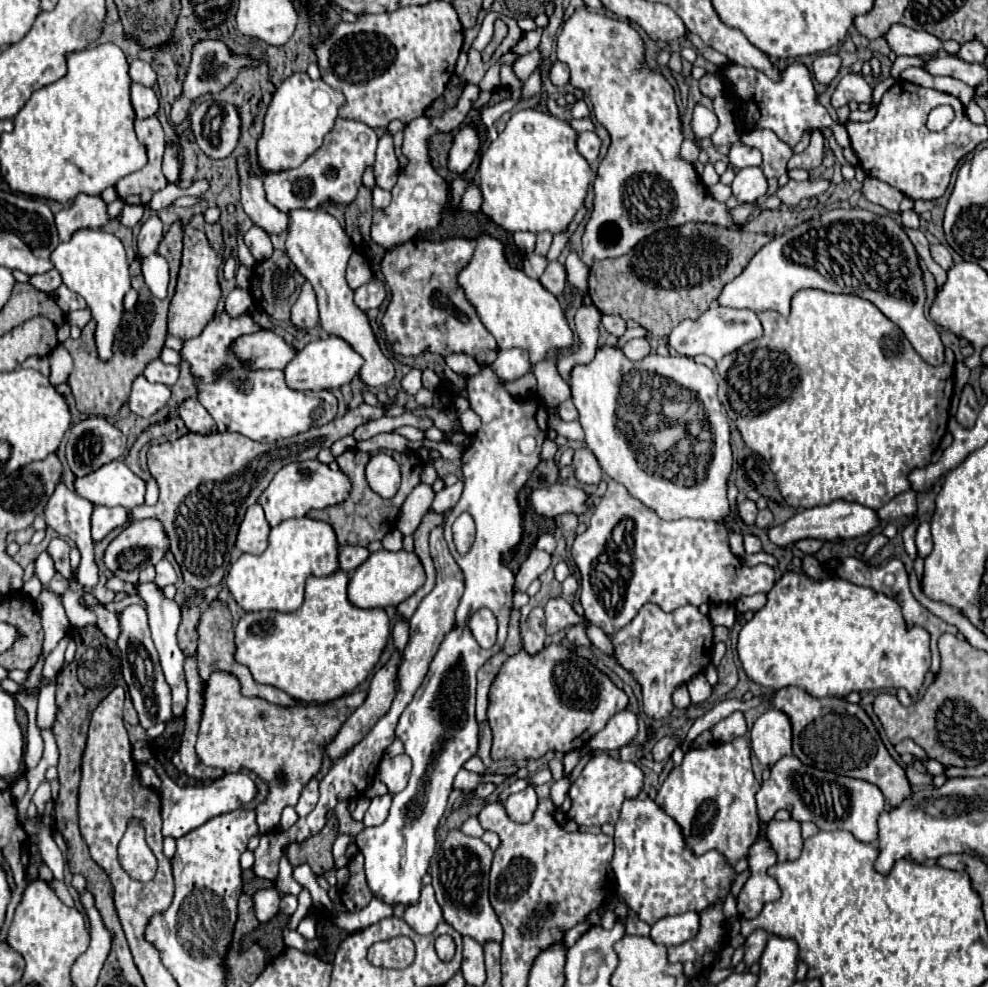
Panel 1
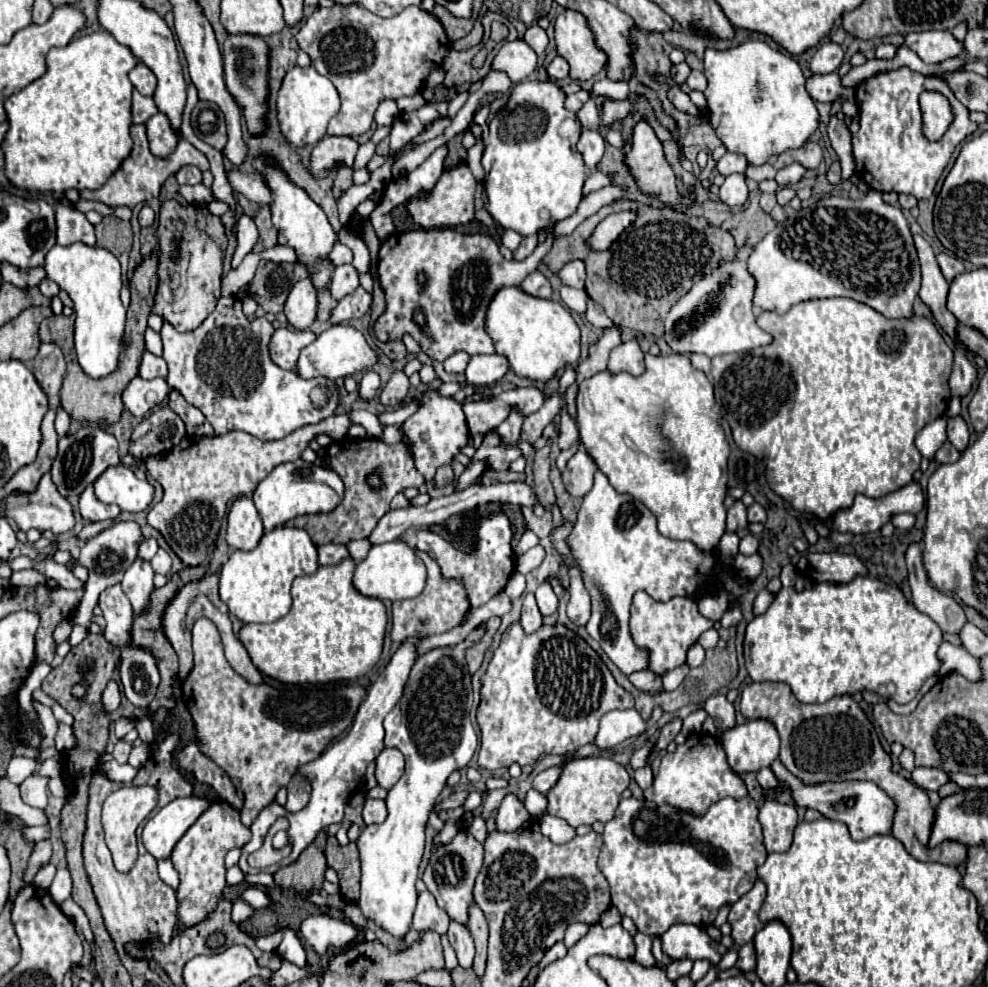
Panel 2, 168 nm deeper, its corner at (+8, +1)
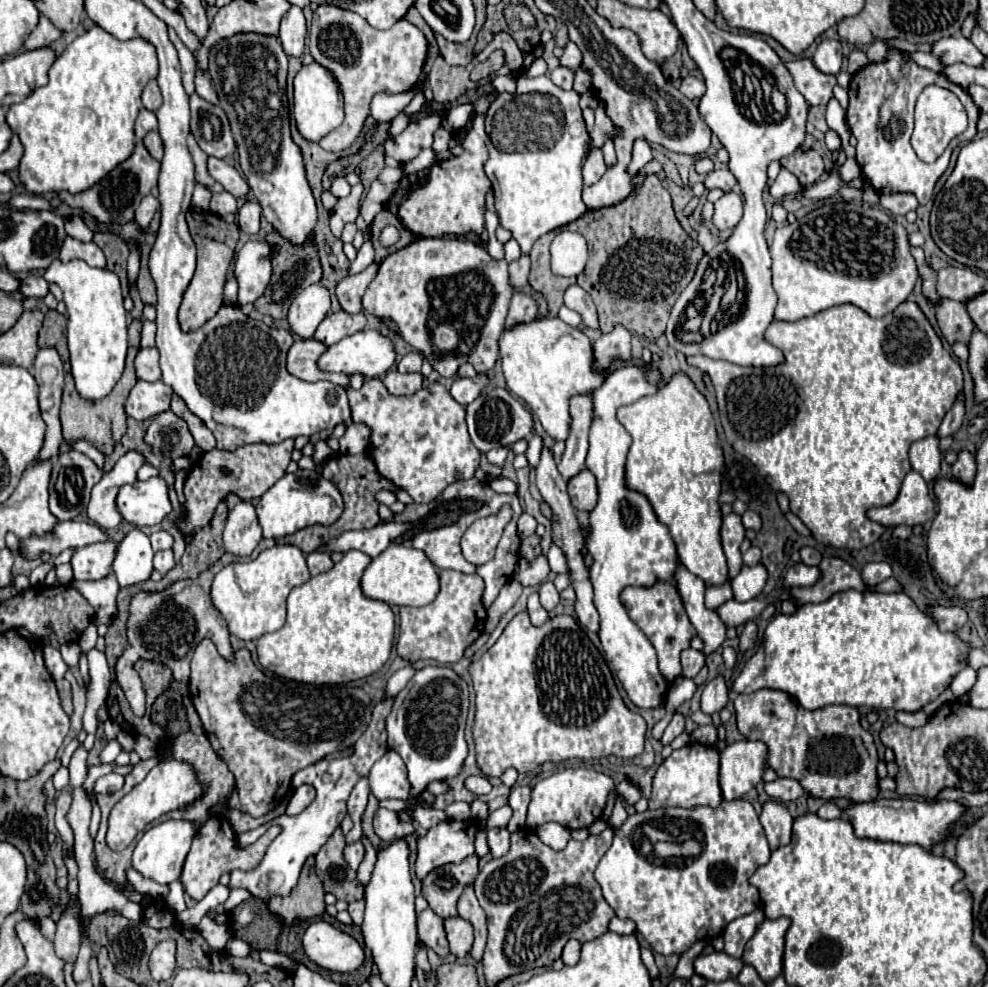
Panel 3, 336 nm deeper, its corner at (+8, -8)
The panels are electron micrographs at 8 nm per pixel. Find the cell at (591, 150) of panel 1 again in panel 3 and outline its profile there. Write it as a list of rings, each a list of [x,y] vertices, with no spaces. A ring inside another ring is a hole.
[[[593,147],[593,149],[589,151],[589,155],[587,155],[585,165],[583,165],[585,185],[597,183],[597,181],[603,177],[605,171],[607,171],[607,165],[605,165],[605,161],[603,161],[603,155],[601,155],[601,151],[597,151],[597,147]]]

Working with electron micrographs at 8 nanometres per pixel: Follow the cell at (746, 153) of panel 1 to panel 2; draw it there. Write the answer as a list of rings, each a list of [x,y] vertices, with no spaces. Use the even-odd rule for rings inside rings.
[[[727,152],[719,162],[717,162],[717,170],[723,176],[729,176],[733,172],[745,172],[747,168],[747,158],[743,154],[735,154],[735,152]]]

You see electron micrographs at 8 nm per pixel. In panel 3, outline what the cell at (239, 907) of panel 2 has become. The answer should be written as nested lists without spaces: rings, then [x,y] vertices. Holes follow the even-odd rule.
[[[203,915],[197,931],[199,931],[199,933],[205,937],[205,941],[207,941],[213,949],[217,949],[217,951],[223,951],[227,939],[231,937],[231,935],[229,935],[229,929],[227,929],[225,925],[217,925],[217,923],[215,923],[213,919],[209,919],[207,915]]]

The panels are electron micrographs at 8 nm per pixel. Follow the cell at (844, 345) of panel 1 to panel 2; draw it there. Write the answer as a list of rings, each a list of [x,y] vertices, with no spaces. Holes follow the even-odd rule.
[[[825,298],[825,300],[805,300],[795,304],[789,312],[761,312],[757,316],[757,326],[761,326],[767,334],[773,336],[773,342],[761,346],[751,352],[737,352],[737,354],[723,354],[713,358],[713,384],[715,384],[715,400],[719,406],[721,416],[729,422],[735,444],[761,458],[767,466],[767,482],[775,494],[787,500],[795,510],[807,512],[811,516],[829,518],[833,512],[841,508],[849,508],[857,494],[869,498],[883,498],[895,490],[907,486],[913,478],[913,472],[919,470],[921,454],[915,448],[915,436],[939,416],[945,414],[947,404],[951,400],[949,392],[949,376],[953,366],[953,350],[945,344],[935,324],[925,318],[913,316],[913,320],[887,320],[877,310],[869,308],[867,304],[855,302],[851,298]]]

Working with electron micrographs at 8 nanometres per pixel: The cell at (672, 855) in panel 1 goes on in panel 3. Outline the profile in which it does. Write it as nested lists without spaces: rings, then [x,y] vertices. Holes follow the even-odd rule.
[[[745,799],[721,803],[719,807],[695,809],[657,809],[635,813],[615,829],[615,837],[607,853],[597,865],[595,879],[603,889],[603,897],[617,917],[633,919],[637,931],[649,941],[651,949],[661,955],[681,955],[697,941],[709,941],[723,933],[725,927],[759,907],[759,891],[749,885],[751,873],[769,861],[769,845],[753,805]]]

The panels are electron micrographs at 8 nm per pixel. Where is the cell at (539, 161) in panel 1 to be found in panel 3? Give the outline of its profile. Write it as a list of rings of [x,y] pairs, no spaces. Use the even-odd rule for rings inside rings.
[[[525,53],[523,67],[517,75],[517,89],[515,93],[499,93],[495,101],[489,105],[487,117],[491,119],[489,127],[489,139],[493,145],[493,151],[489,151],[489,161],[485,163],[485,173],[493,181],[493,193],[495,193],[495,207],[499,213],[501,227],[509,229],[513,233],[513,239],[521,245],[521,253],[529,255],[533,243],[557,229],[563,227],[575,219],[579,219],[587,205],[581,199],[583,191],[583,177],[581,167],[583,159],[591,147],[589,133],[581,115],[579,107],[579,93],[577,91],[565,91],[557,87],[549,75],[541,77],[529,77],[527,69],[537,57],[533,53]]]

